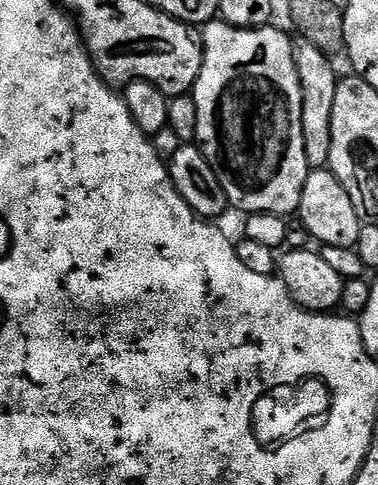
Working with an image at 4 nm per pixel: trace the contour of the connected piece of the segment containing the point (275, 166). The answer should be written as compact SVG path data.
M211 20L201 27L202 40L202 67L200 76L193 88L193 96L196 100L196 113L199 121L196 124L198 136L197 145L202 154L208 160L208 164L216 172L220 184L226 193L226 201L231 207L238 210L246 210L247 215L252 214L280 214L290 216L297 211L300 204L300 196L304 192L304 184L308 180L311 169L308 164L308 156L304 156L304 128L302 127L302 89L300 88L300 76L296 72L296 60L294 59L295 43L282 30L277 30L274 24L247 28L233 26L221 20Z

